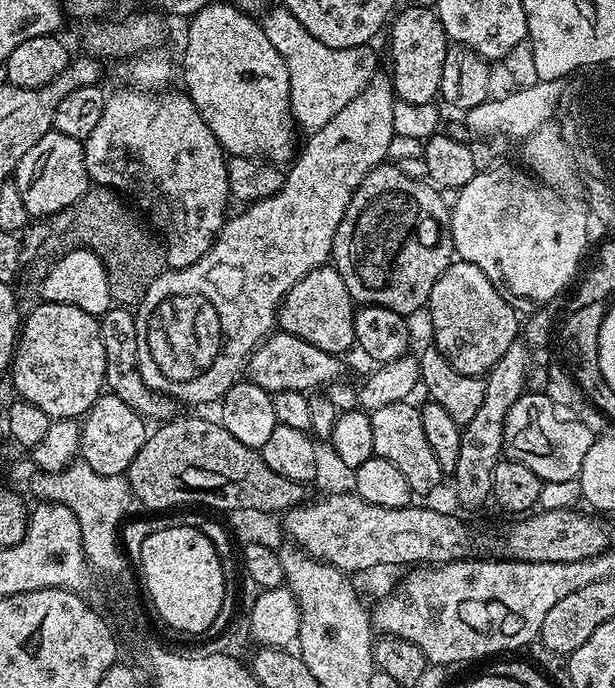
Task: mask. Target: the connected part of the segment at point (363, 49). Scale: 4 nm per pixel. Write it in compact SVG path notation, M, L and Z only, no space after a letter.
M276 6L262 16L262 27L266 38L270 38L270 46L282 54L286 62L286 70L290 70L290 102L292 103L292 119L301 129L315 130L326 126L342 106L350 106L358 94L377 75L376 56L369 45L353 48L331 48L314 38L290 10Z

